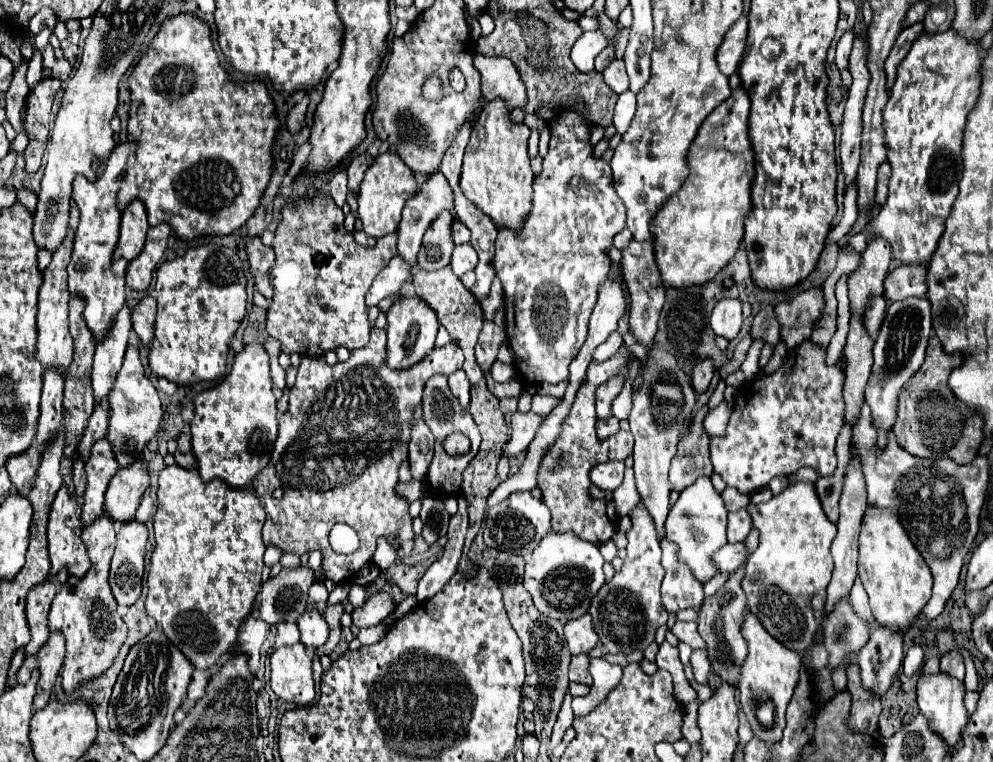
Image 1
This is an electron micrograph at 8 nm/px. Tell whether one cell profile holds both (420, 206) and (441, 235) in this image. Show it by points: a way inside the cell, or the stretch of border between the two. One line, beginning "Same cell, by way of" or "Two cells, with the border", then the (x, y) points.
Two cells, with the border (417, 266), (418, 253), (422, 248), (422, 239), (427, 228), (430, 228), (431, 222), (441, 212), (451, 211), (454, 213)

